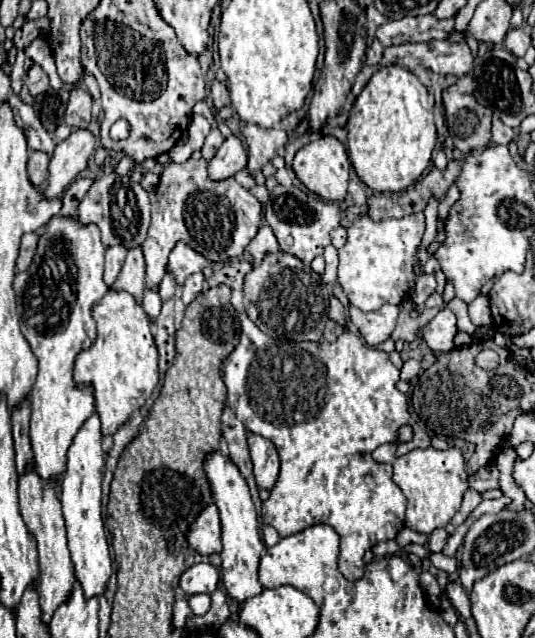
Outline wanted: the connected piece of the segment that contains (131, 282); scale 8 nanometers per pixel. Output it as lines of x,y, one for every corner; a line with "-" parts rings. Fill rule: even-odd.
141,246
131,248
127,252
127,260
121,268
119,278
113,284
115,290
125,290
137,298
137,302
143,300
143,290
145,290
145,260

